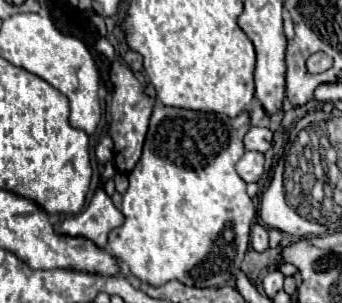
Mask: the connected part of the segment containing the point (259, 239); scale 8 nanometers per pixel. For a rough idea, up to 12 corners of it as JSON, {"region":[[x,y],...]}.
{"region":[[260,224],[252,226],[252,248],[264,252],[268,248],[268,230]]}

